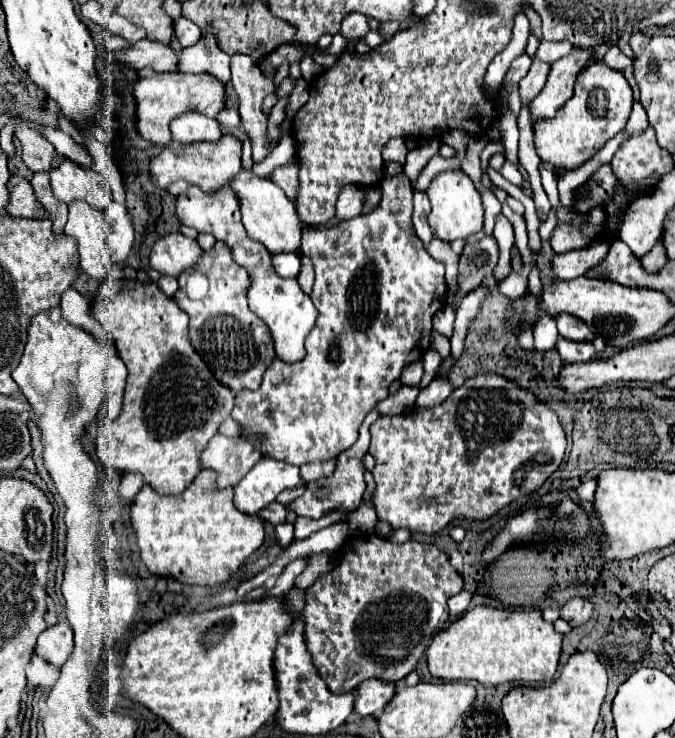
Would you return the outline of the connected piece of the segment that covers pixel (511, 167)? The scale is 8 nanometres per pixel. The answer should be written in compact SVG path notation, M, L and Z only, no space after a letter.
M507 160L505 166L501 168L501 174L503 174L509 182L513 182L515 186L521 186L521 184L523 184L523 174L519 172L519 166L515 164L515 160Z

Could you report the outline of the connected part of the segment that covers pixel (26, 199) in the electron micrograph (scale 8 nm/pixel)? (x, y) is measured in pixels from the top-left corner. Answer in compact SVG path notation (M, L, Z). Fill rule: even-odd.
M11 176L7 182L7 188L11 192L11 200L7 206L9 216L15 218L47 218L45 208L41 202L37 202L33 194L33 186L23 176Z

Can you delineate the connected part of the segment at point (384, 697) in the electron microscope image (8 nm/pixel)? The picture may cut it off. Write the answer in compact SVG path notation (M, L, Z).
M375 678L361 682L355 700L355 712L361 716L381 716L385 706L395 696L395 690L397 682L377 682Z

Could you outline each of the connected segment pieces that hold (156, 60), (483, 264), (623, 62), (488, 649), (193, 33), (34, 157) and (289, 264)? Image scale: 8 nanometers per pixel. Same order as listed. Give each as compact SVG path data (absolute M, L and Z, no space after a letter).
M139 40L125 52L111 54L109 60L119 60L135 70L143 70L145 66L151 66L155 72L173 72L177 70L179 56L173 52L171 44L163 46L163 42L157 40Z
M485 236L475 244L467 244L461 252L459 260L459 298L457 302L471 290L475 290L487 274L497 268L499 262L499 246L493 236Z
M611 46L609 52L603 56L603 62L605 62L607 66L611 66L613 70L625 70L627 66L633 64L633 58L625 56L617 46Z
M475 606L467 610L459 620L451 622L449 628L441 630L429 650L427 662L429 672L435 678L455 682L455 680L477 680L481 684L503 684L511 680L545 682L553 680L557 672L557 662L561 656L563 634L547 622L541 610L509 610Z
M181 16L181 18L175 20L175 34L177 34L181 46L187 48L187 46L191 46L191 44L195 44L199 40L201 30L197 28L195 22L189 22L185 16Z
M17 124L15 138L21 142L21 156L29 170L45 172L51 168L55 148L39 132L29 128L27 124Z
M277 254L277 256L273 256L273 266L279 276L295 278L299 274L301 262L299 262L297 254Z

